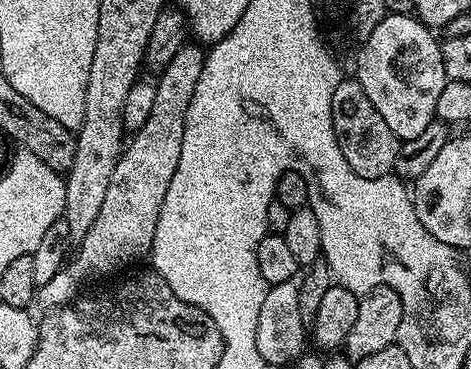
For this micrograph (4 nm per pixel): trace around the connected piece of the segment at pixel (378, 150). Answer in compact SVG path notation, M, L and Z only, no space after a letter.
M342 79L332 93L332 130L336 134L340 154L344 154L344 162L348 162L360 178L380 178L394 172L400 141L384 123L376 106L372 106L372 101L368 94L364 94L357 79Z

